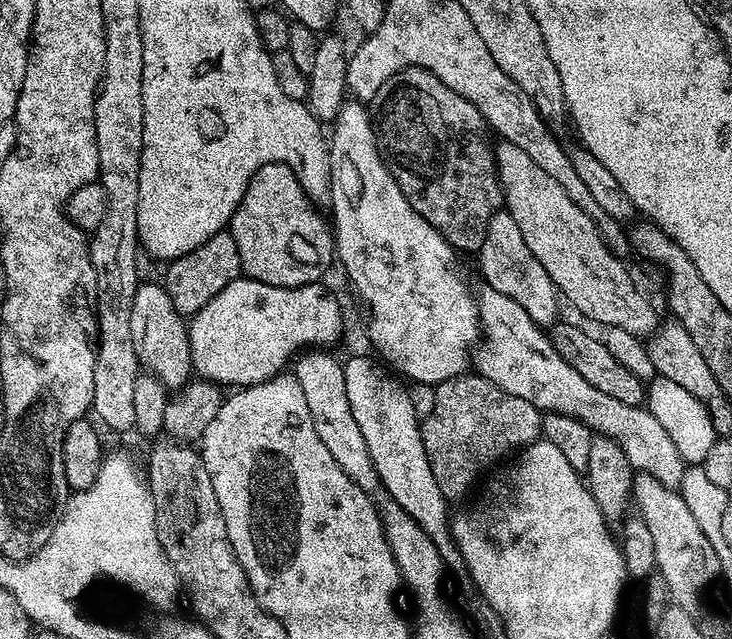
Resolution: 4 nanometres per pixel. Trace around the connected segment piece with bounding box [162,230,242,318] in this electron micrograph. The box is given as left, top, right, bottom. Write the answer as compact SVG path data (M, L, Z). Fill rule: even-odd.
M225 230L214 234L214 238L206 238L198 250L190 250L182 258L171 261L162 277L164 288L170 294L170 302L174 302L174 310L185 318L196 315L218 290L226 290L230 282L241 279L240 259L238 258L238 242L234 242L231 231Z

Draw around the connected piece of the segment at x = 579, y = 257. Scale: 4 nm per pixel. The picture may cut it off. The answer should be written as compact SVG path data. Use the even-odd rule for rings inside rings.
M500 140L495 145L496 153L496 173L500 179L500 189L504 195L503 207L518 222L518 230L522 230L522 238L526 246L530 246L530 254L542 262L542 270L550 274L554 282L557 293L565 301L568 300L585 316L588 320L600 324L604 328L610 326L622 326L629 334L634 334L641 338L652 336L658 327L656 320L656 308L636 289L636 280L628 273L628 268L623 264L624 260L619 255L612 252L610 246L603 240L599 232L599 226L592 220L585 210L574 204L573 199L562 190L550 174L543 170L526 155L526 150L522 146L514 146L510 142Z

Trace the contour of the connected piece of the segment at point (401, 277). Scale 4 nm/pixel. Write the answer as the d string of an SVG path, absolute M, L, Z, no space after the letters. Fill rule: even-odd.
M346 102L331 128L328 153L332 167L330 203L336 215L330 220L334 229L334 256L344 267L361 302L368 307L369 342L380 351L379 359L385 365L393 364L397 369L392 368L401 377L409 376L409 381L435 386L444 380L465 375L470 368L470 353L477 347L482 333L476 297L460 273L457 249L447 244L444 235L434 230L434 226L430 226L430 222L426 222L426 218L422 218L422 214L415 212L410 202L406 202L406 194L402 194L398 182L394 182L380 157L376 130L369 109L363 103Z

